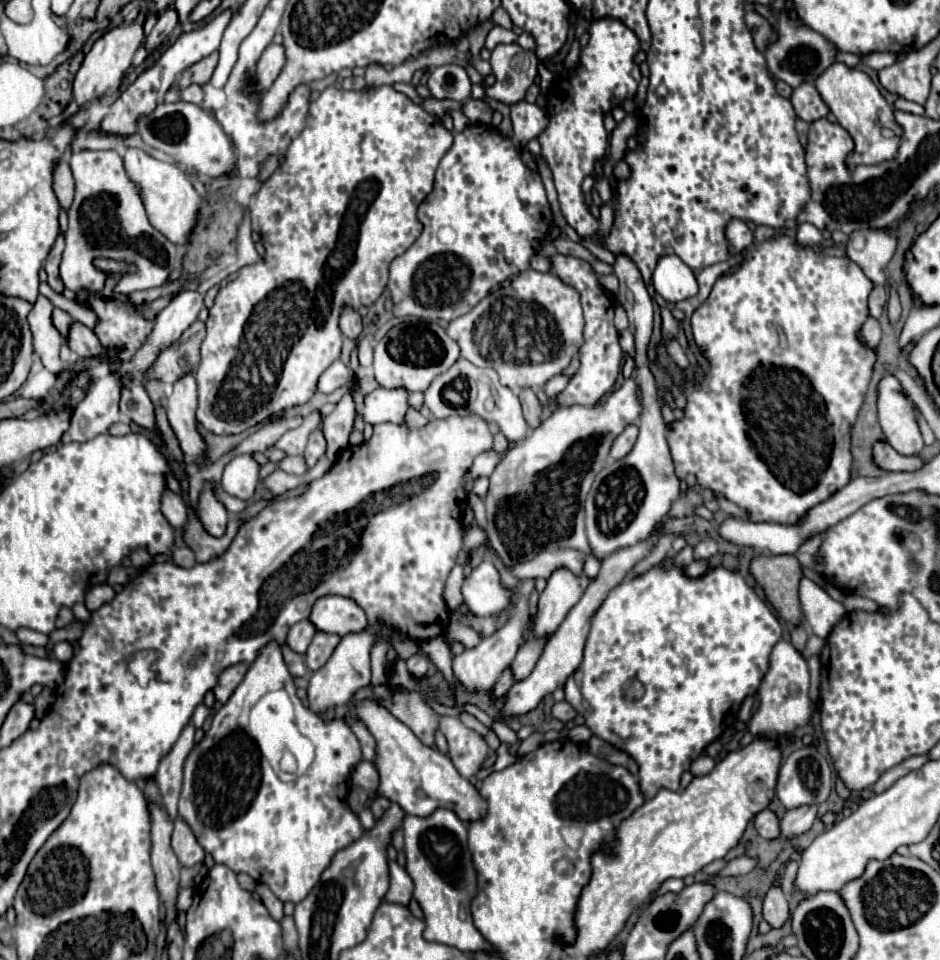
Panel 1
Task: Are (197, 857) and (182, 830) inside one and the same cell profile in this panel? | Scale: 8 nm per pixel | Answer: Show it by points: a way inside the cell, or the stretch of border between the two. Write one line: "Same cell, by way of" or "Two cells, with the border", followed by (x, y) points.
Same cell, by way of (198, 853)

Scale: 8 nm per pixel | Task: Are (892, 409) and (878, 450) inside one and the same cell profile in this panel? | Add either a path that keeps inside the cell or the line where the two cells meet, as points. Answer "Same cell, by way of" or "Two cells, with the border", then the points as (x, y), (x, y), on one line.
Two cells, with the border (886, 441), (901, 455), (922, 455)

